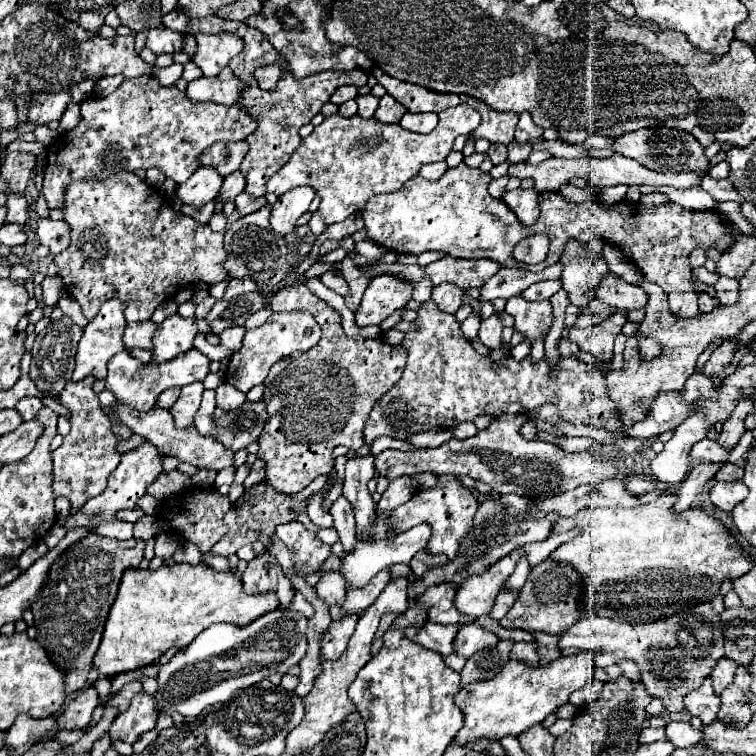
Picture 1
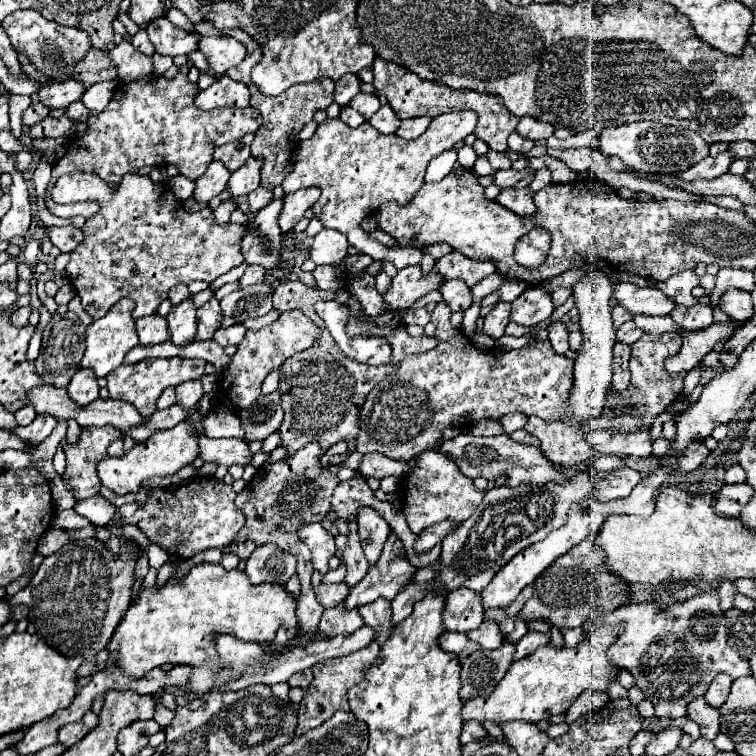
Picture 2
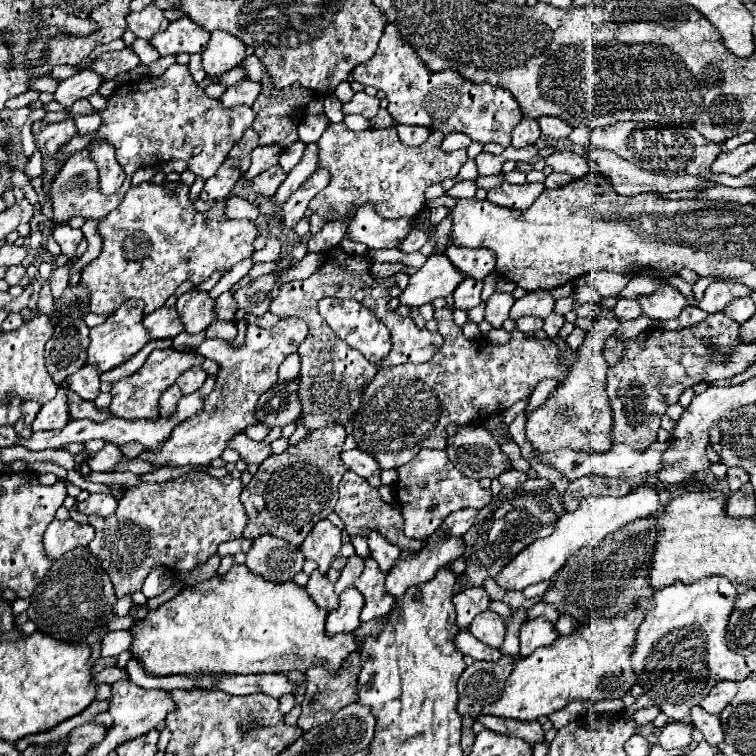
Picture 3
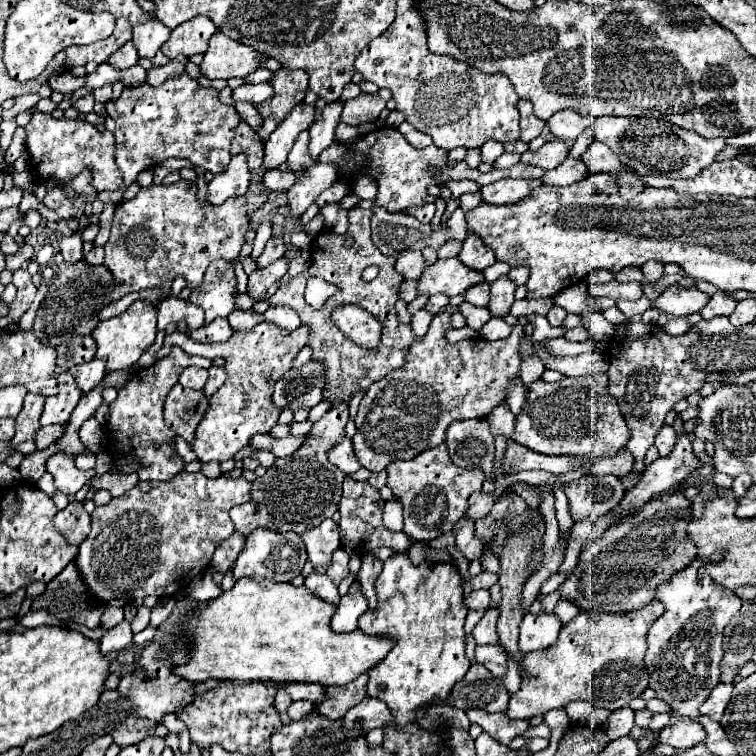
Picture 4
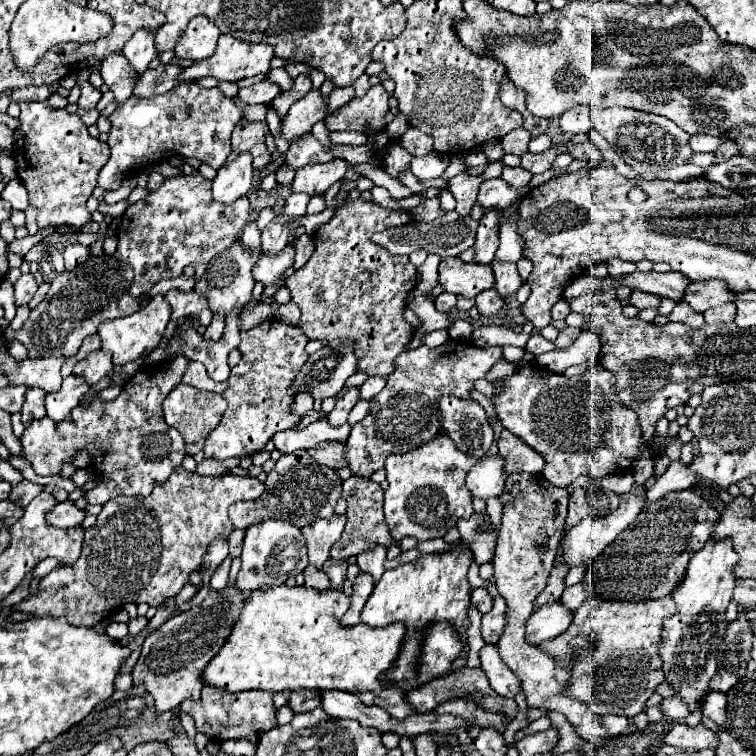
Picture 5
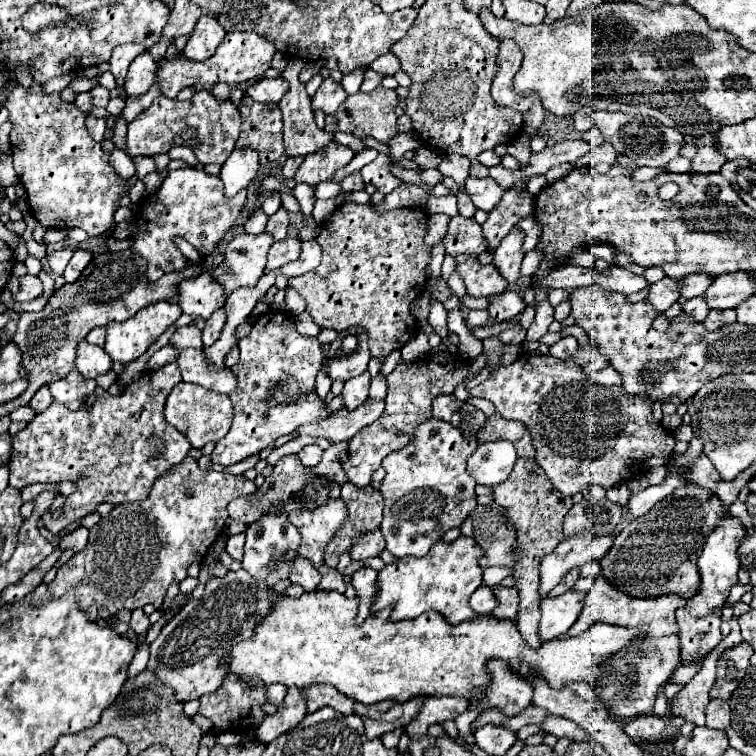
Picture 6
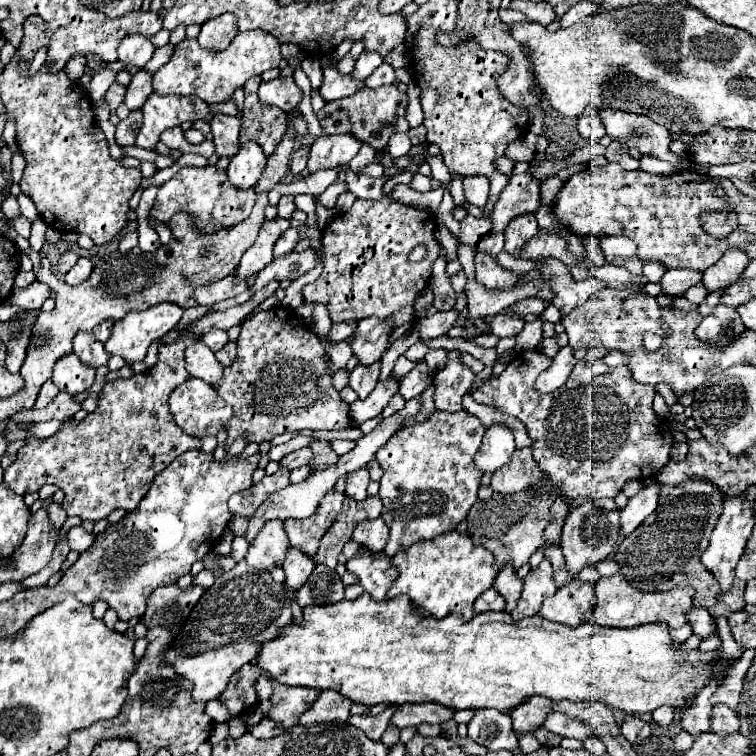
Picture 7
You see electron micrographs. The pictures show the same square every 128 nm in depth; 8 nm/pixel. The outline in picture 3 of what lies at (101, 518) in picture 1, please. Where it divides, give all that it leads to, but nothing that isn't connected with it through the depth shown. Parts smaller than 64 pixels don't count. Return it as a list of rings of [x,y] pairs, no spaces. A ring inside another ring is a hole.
[[[284,318],[268,330],[258,326],[248,326],[242,348],[232,348],[230,342],[224,340],[212,340],[212,338],[204,340],[198,348],[198,354],[216,360],[220,372],[216,376],[214,390],[204,400],[202,414],[194,416],[192,420],[186,420],[184,424],[178,424],[158,452],[144,450],[138,458],[150,462],[154,468],[210,464],[214,458],[218,458],[224,452],[226,442],[234,434],[240,434],[246,426],[256,424],[254,412],[256,412],[258,396],[276,382],[278,366],[286,360],[286,356],[298,350],[298,346],[304,342],[306,336],[308,336],[308,326],[304,320]],[[106,444],[98,454],[94,454],[88,460],[90,470],[102,470],[102,472],[110,472],[114,470],[120,462],[126,462],[128,458],[120,452],[120,448],[116,444]]]

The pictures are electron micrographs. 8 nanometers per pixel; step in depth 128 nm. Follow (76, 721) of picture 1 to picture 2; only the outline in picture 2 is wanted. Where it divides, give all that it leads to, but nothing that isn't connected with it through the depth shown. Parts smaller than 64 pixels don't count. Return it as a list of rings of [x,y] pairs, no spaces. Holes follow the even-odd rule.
[[[86,712],[80,722],[74,722],[74,724],[68,724],[68,726],[60,728],[58,742],[62,742],[66,748],[70,748],[70,746],[74,746],[78,740],[82,740],[96,724],[98,724],[98,716],[96,716],[94,712]]]

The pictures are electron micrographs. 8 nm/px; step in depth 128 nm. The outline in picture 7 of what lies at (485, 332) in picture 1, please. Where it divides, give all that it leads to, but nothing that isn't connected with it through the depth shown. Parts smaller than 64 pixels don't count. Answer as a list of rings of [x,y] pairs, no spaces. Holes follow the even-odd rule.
[[[534,214],[528,216],[518,216],[508,224],[508,230],[504,230],[504,250],[512,256],[520,256],[522,248],[526,246],[528,240],[532,240],[538,234],[538,224]]]

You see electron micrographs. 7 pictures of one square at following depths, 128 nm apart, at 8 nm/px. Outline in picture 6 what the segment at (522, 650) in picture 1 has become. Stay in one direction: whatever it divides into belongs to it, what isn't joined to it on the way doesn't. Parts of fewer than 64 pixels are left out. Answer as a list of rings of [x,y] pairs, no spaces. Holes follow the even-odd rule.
[[[568,590],[558,598],[544,598],[540,602],[540,640],[552,640],[558,634],[564,634],[578,618],[584,606],[584,594]]]

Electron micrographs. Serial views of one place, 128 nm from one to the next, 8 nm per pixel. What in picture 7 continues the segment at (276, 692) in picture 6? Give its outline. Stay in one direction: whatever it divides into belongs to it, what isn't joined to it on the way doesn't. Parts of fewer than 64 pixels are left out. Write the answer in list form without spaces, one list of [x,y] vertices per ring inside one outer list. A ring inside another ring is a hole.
[[[262,674],[262,676],[258,678],[258,682],[256,682],[256,692],[258,692],[258,698],[260,698],[260,700],[268,700],[268,698],[272,696],[272,680],[270,680],[266,674]]]

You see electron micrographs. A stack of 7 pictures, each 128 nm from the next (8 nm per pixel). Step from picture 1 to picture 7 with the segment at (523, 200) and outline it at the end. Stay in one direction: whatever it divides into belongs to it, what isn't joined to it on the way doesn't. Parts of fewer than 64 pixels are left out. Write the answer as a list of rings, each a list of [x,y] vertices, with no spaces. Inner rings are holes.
[[[466,176],[464,178],[464,194],[466,200],[478,208],[484,208],[488,202],[490,182],[486,176]]]

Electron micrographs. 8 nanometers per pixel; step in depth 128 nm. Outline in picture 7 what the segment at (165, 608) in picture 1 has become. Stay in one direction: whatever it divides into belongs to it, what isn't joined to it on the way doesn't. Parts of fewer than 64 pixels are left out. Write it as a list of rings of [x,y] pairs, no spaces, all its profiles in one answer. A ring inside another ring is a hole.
[[[366,592],[356,598],[356,600],[340,600],[336,604],[324,604],[320,608],[312,606],[312,608],[302,608],[302,622],[292,622],[284,628],[280,628],[278,636],[272,638],[270,642],[260,644],[260,652],[256,654],[256,666],[260,666],[272,680],[276,680],[278,684],[286,684],[286,686],[306,686],[306,688],[332,688],[340,694],[344,694],[346,698],[350,698],[356,704],[364,704],[364,706],[374,706],[374,704],[420,704],[420,702],[438,702],[442,706],[454,708],[454,710],[464,710],[464,708],[496,708],[500,712],[506,712],[514,706],[518,706],[520,702],[524,702],[528,696],[532,694],[540,694],[546,696],[550,700],[600,700],[612,708],[620,708],[628,714],[636,714],[636,712],[652,712],[662,704],[670,704],[676,708],[688,708],[694,704],[696,694],[700,692],[700,688],[708,682],[708,678],[712,676],[712,666],[716,664],[716,660],[722,658],[722,652],[698,652],[692,650],[688,654],[680,652],[680,648],[672,648],[672,638],[668,634],[666,624],[642,624],[636,628],[610,628],[610,626],[596,626],[592,622],[584,622],[576,628],[566,628],[564,624],[556,624],[556,622],[548,622],[540,616],[532,616],[532,618],[524,618],[524,620],[512,620],[512,616],[508,612],[484,612],[484,614],[476,614],[470,622],[464,622],[460,616],[446,616],[446,618],[434,618],[434,616],[422,616],[416,610],[412,610],[414,606],[408,602],[406,596],[398,596],[392,600],[384,600],[384,602],[374,602]]]

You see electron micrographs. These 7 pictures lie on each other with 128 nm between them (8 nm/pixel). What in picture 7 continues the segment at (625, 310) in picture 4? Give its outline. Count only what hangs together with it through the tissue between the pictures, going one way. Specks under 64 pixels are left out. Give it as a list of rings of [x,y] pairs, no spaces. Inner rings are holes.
[[[666,270],[660,280],[662,292],[670,298],[682,296],[690,286],[696,286],[702,280],[702,274],[696,270]]]

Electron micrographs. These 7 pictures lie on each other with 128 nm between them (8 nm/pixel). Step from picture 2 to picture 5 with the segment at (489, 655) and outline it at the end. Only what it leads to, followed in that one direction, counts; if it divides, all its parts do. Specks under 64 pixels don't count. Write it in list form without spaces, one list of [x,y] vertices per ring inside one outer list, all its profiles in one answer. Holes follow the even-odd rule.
[[[480,666],[478,668],[464,668],[460,672],[450,672],[450,674],[446,674],[442,678],[436,678],[436,680],[432,680],[432,682],[420,686],[420,688],[412,688],[412,690],[406,692],[406,698],[420,712],[432,712],[442,702],[462,698],[462,700],[472,700],[472,704],[476,704],[478,708],[484,708],[488,712],[504,712],[510,718],[516,718],[516,714],[518,714],[516,702],[506,700],[496,690],[492,690],[492,686],[488,684],[488,678],[486,678],[486,674],[482,672]]]

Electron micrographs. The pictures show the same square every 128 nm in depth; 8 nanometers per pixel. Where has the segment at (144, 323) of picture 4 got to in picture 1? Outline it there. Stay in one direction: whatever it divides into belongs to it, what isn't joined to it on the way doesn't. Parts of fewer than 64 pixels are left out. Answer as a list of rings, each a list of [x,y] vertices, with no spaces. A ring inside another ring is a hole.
[[[116,298],[108,300],[102,304],[102,310],[98,312],[98,316],[84,328],[84,334],[78,342],[78,350],[76,350],[76,370],[72,374],[72,380],[82,380],[84,376],[94,376],[94,378],[104,378],[106,376],[106,364],[108,360],[124,350],[122,344],[122,332],[124,332],[126,320],[124,320],[124,304]]]

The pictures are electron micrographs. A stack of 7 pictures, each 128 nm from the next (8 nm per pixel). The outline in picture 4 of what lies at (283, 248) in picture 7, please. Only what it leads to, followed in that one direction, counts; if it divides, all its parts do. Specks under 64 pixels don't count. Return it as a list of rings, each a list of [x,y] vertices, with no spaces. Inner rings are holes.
[[[284,258],[276,260],[272,266],[264,268],[264,270],[254,270],[250,276],[248,276],[248,292],[250,296],[254,296],[256,302],[264,300],[266,298],[266,292],[272,284],[276,284],[288,270],[288,262]]]

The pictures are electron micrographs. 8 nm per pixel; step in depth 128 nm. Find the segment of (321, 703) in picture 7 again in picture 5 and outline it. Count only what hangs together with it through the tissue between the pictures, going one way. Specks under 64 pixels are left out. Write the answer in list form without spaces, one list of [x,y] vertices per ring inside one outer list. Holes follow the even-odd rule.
[[[296,690],[290,694],[290,702],[288,706],[300,714],[300,712],[310,712],[320,704],[320,692],[306,692],[306,690]]]

